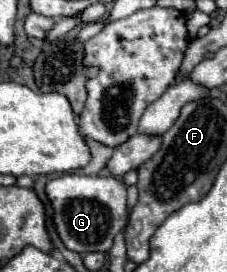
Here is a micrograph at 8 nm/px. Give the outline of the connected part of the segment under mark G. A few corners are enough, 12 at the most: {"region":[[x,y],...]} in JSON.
{"region":[[115,177],[47,183],[67,249],[109,251],[129,219]]}

